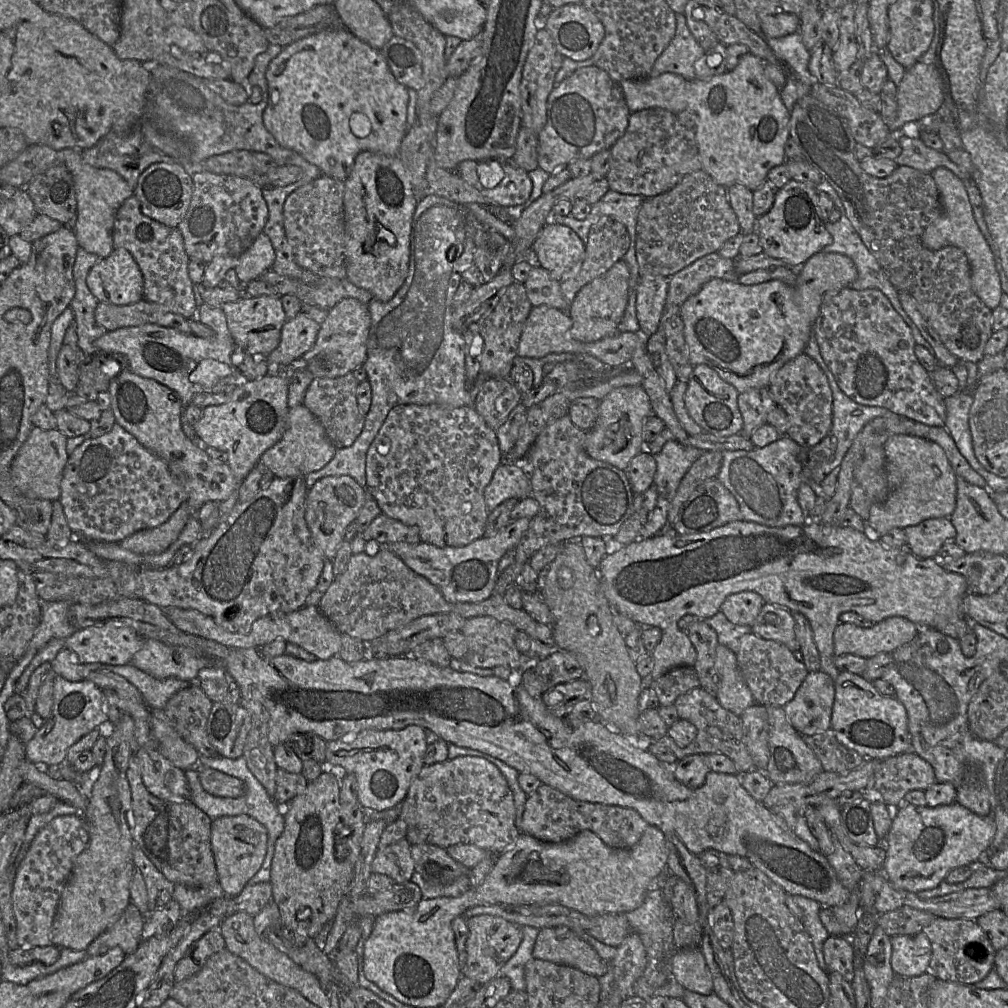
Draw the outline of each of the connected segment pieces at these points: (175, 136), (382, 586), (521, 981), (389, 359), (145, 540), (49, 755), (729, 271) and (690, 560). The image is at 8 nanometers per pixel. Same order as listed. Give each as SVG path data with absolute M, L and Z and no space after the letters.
M150 65L149 72L145 116L128 134L109 132L93 147L83 150L83 160L92 167L115 171L132 190L137 186L140 174L154 163L176 163L190 169L199 168L207 158L234 150L266 153L273 158L277 166L298 166L303 174L297 182L284 187L262 188L262 196L268 209L263 233L269 238L275 253L272 271L304 283L311 283L320 278L299 267L294 261L292 248L287 242L283 228L283 205L289 194L318 179L322 173L297 152L282 147L265 128L262 115L268 103L268 94L263 93L262 100L257 104L247 101L235 106L212 92L203 79L177 68Z
M381 546L367 547L362 553L353 554L344 572L334 577L317 607L341 634L364 642L379 638L421 616L437 613L455 613L465 619L491 616L509 622L527 634L537 623L523 609L509 606L499 594L493 593L490 598L478 603L448 602L436 586Z
M522 927L522 939L517 951L499 970L498 977L507 978L514 991L525 991L525 965L534 958L533 948L538 933L535 927Z
M427 195L422 196L418 199L415 212L413 214L412 222L411 222L411 232L410 232L410 244L409 244L409 267L407 276L401 288L397 291L397 293L393 296L393 298L387 302L381 302L375 298L372 298L371 301L367 305L367 309L370 315L370 327L368 332L368 339L367 339L367 357L364 361L362 367L365 369L367 373L367 379L371 385L372 390L372 401L371 406L367 414L365 415L365 422L364 427L357 437L355 442L345 448L339 448L336 450L335 455L331 459L331 461L321 468L318 471L310 472L305 476L305 484L307 490L310 490L316 481L326 476L342 476L348 475L355 479L358 484L362 487L366 488L367 479L366 479L366 457L368 449L375 439L376 435L378 434L380 428L382 427L383 423L387 415L389 414L390 410L397 406L403 404L416 404L416 405L430 405L430 404L438 404L441 406L447 407L462 407L462 406L474 406L476 396L480 390L480 387L485 382L486 379L489 379L483 374L480 374L480 377L474 384L470 384L467 375L466 375L466 354L465 354L465 339L463 334L457 332L452 326L452 313L453 313L453 297L454 294L462 281L462 273L473 264L474 259L474 252L476 249L476 245L474 243L474 236L479 227L482 227L480 223L477 221L475 216L472 212L467 209L466 207L447 200L443 197L439 197L436 195Z
M186 502L160 526L140 530L119 542L119 545L137 554L155 554L165 551L180 535L192 517Z
M56 675L51 713L44 719L44 724L37 730L34 737L25 744L26 758L38 766L45 766L50 769L60 767L66 763L68 749L81 737L96 728L107 729L109 727L110 724L105 708L104 693L101 688L87 679L72 682Z
M718 252L707 254L669 278L667 305L681 306L690 296L695 295L712 279L724 279L737 282L739 275L734 268L734 259L724 258Z
M739 520L709 532L641 537L607 554L600 562L597 573L604 595L616 613L642 627L661 629L661 640L650 653L653 670L648 680L655 680L675 667L693 667L697 658L696 650L686 631L678 627L678 620L686 614L698 619L712 617L721 610L723 602L731 594L753 591L760 594L768 604L802 613L811 625L821 658L821 671L835 681L840 672L833 662L833 635L842 613L856 612L873 623L901 616L920 628L935 628L940 621L961 613L962 599L968 593L965 577L946 571L938 558L918 558L907 548L890 548L875 536L870 538L863 532L842 526L825 526L818 520L807 520L801 526L785 527L768 527Z

